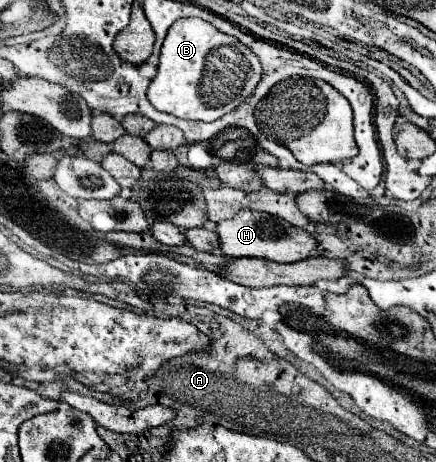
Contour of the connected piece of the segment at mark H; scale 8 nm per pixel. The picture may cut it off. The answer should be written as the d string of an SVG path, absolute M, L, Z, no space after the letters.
M243 209L233 219L221 221L217 225L217 235L221 251L227 257L261 257L277 263L295 263L315 253L317 247L315 237L305 229L295 227L285 219L267 213L257 213L251 209Z

